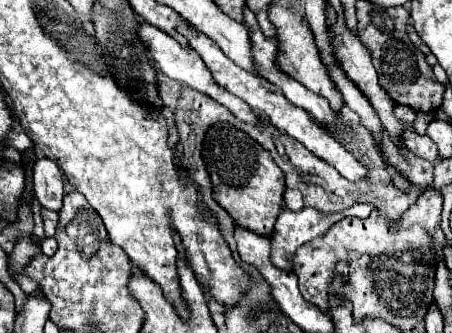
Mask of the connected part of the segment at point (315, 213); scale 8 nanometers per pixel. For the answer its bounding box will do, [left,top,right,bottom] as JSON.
[269,204,374,270]

